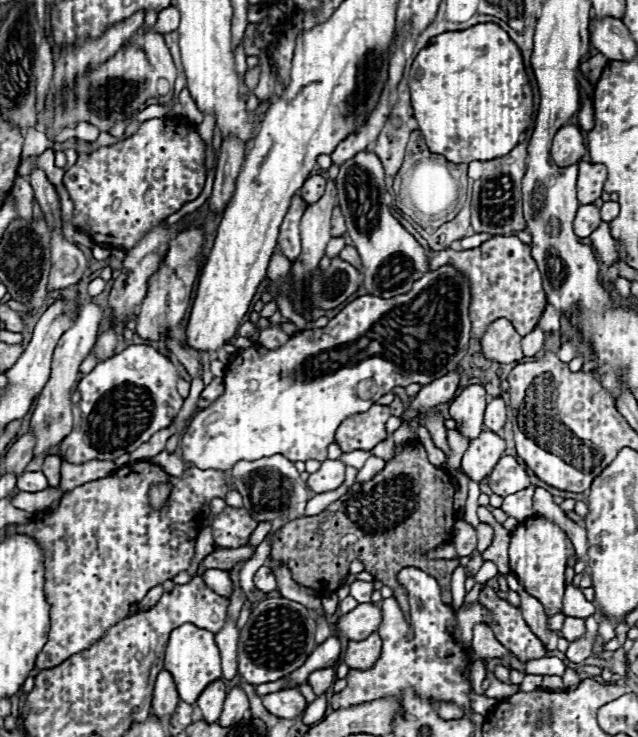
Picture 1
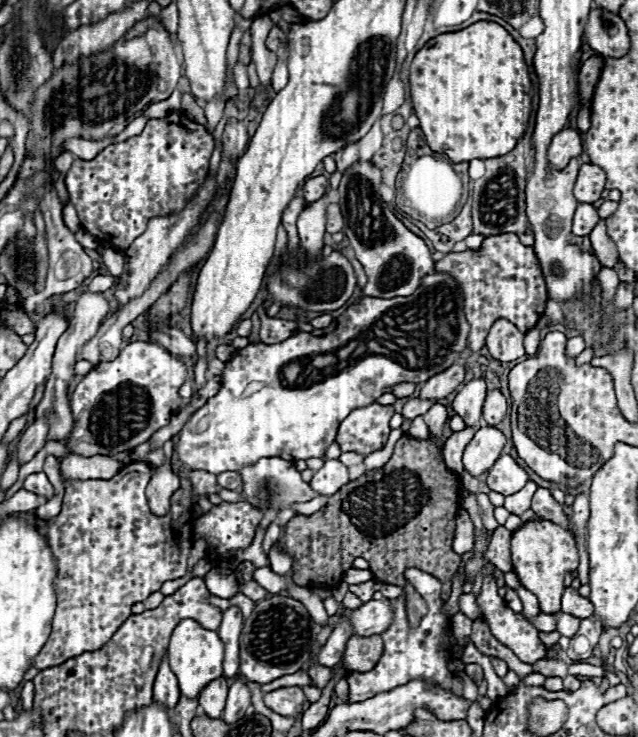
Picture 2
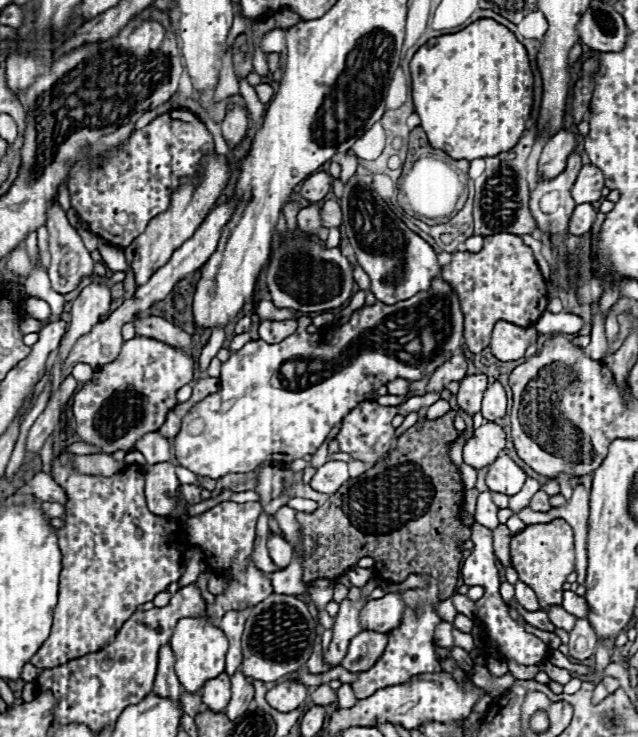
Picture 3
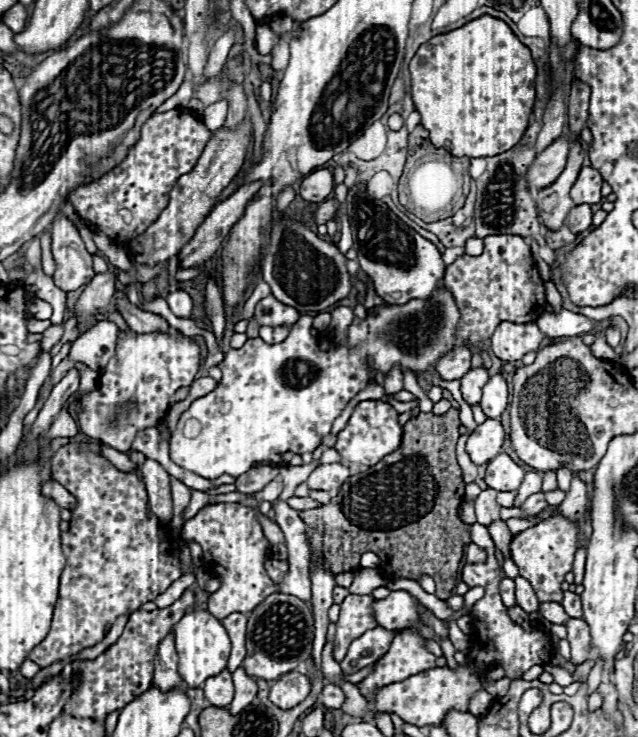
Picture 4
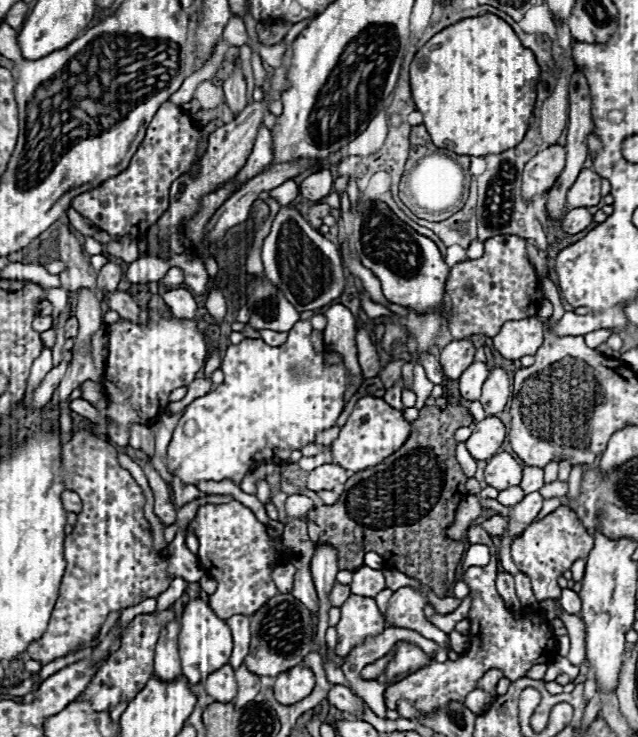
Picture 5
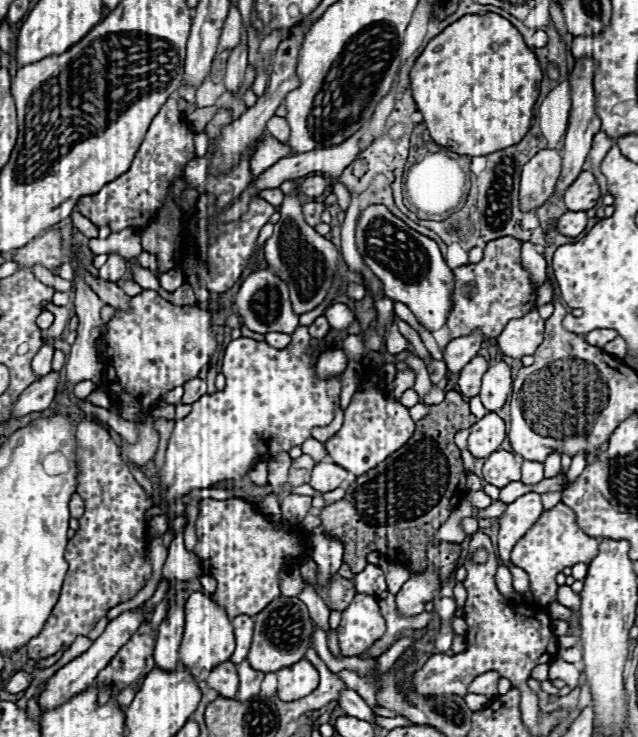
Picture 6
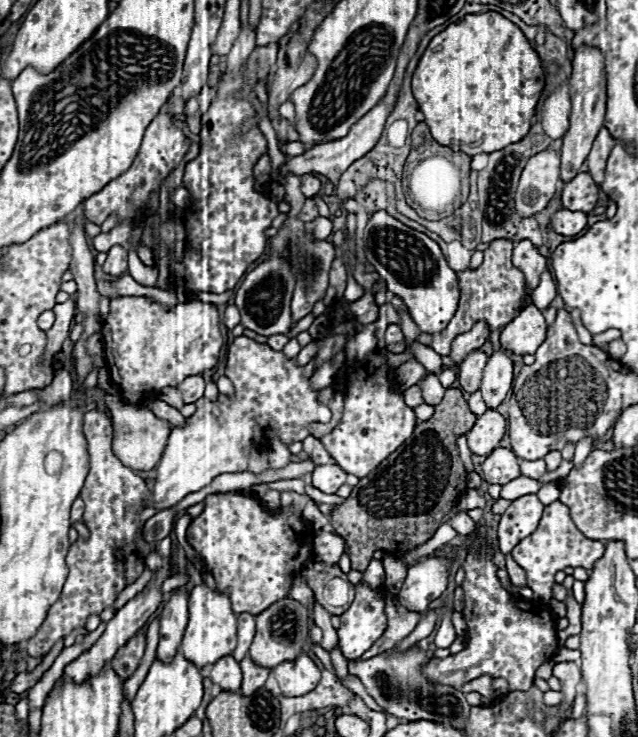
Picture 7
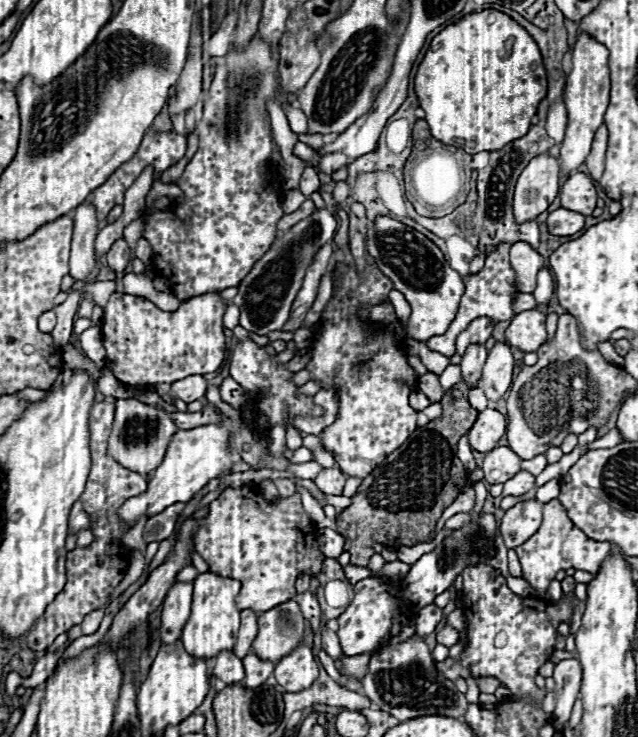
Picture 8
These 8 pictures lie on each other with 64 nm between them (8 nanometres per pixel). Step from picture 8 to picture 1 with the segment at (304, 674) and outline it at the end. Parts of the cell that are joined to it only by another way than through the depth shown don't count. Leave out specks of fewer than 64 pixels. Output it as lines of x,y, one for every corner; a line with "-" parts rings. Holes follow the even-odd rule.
298,688
278,690
272,694
266,694
262,700
264,700
264,706
270,714
274,714
278,718
286,718
286,720
298,718
308,706
308,702
302,698

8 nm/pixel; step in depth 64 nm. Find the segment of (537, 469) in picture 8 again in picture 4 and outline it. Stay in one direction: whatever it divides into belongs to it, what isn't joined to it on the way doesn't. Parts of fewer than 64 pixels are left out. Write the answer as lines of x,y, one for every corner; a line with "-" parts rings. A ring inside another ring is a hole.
526,472
522,486
518,488
518,498
514,502
514,506
520,506
530,494
536,494
542,490
542,476
538,472

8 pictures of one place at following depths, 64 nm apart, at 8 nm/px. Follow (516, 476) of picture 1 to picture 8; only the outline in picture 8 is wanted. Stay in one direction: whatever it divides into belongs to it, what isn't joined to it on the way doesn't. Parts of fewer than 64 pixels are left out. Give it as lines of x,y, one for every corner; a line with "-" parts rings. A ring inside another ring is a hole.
496,446
484,458
482,470
488,484
500,484
510,480
520,470
520,458
508,446

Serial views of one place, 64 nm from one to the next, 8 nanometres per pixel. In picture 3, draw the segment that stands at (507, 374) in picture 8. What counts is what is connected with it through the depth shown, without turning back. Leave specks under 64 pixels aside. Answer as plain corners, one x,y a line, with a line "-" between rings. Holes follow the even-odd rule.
500,382
488,384
482,400
482,416
488,422
496,422
506,414
506,392

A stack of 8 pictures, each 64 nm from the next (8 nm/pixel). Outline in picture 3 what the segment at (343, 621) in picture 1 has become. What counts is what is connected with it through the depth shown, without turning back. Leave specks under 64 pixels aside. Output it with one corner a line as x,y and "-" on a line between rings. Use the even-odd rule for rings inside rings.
386,594
378,600
368,600
364,606
360,620
364,624
364,630
382,630
390,632
398,622
402,622
402,614
406,610
406,604
402,600
402,594

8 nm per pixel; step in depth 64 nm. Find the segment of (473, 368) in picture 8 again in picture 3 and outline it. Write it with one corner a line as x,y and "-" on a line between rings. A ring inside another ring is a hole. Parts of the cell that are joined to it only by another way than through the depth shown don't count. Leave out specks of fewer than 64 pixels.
470,374
460,382
460,390
456,394
460,410
466,410
470,416
480,412
480,402
484,396
484,390
488,386
486,374

